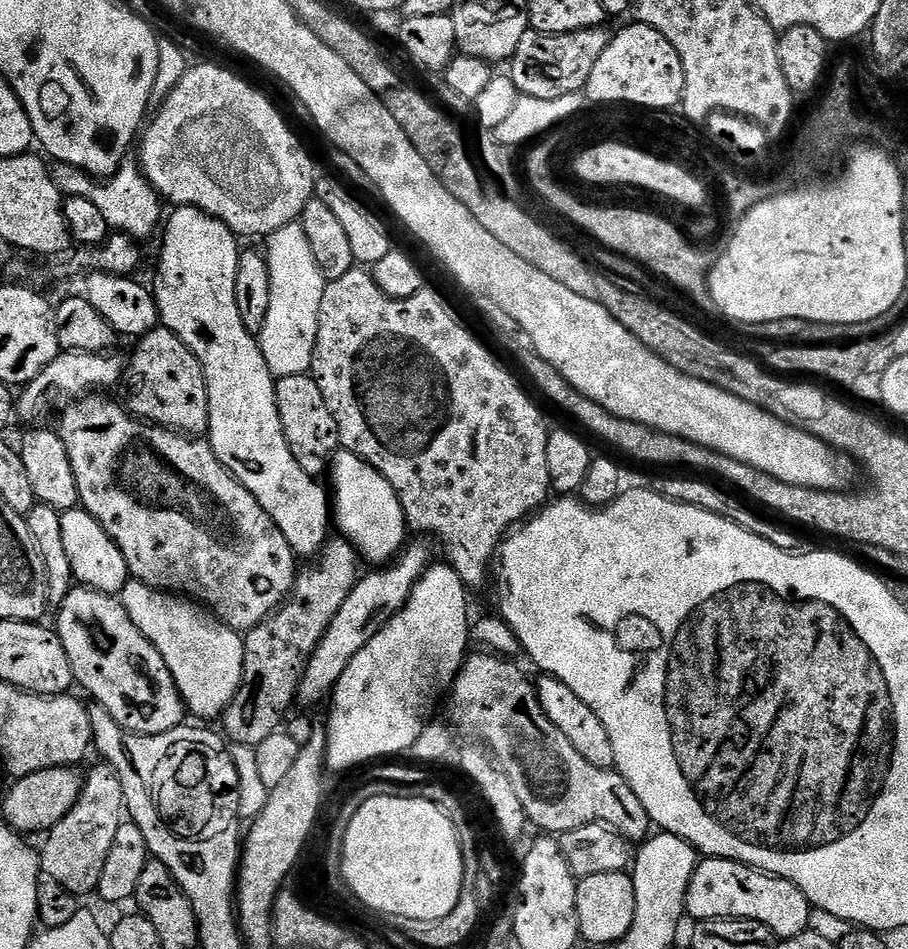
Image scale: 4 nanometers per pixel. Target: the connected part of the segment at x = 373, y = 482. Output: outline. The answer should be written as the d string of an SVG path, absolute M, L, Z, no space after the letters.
M339 451L330 465L330 496L334 501L334 520L340 523L339 535L356 548L359 555L372 566L384 566L396 559L405 547L404 535L410 529L404 521L404 511L398 502L394 486L370 462L353 452Z

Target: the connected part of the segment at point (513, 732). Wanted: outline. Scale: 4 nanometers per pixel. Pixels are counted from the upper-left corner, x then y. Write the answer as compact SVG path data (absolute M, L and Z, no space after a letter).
M489 651L477 652L477 656L472 654L465 659L450 689L452 720L462 731L472 736L480 735L485 740L487 751L503 768L504 775L510 778L510 786L514 786L514 794L518 794L518 802L522 802L527 823L537 824L544 834L563 834L587 824L601 823L627 836L629 841L643 841L650 832L646 806L638 802L638 794L630 790L626 778L611 768L599 768L586 762L586 758L570 746L570 738L566 738L566 734L546 718L535 683L531 679L528 681L527 674L518 665L512 664L516 662Z

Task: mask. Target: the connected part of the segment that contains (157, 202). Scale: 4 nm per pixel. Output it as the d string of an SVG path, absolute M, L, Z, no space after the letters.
M125 162L121 164L120 169L103 182L69 164L53 163L50 171L54 182L65 197L90 198L90 202L94 202L94 206L98 206L98 210L102 210L109 229L113 233L130 236L137 242L144 242L147 236L152 236L155 232L157 235L162 224L162 216L160 220L162 201L159 192L152 187L152 181L144 175L139 163Z

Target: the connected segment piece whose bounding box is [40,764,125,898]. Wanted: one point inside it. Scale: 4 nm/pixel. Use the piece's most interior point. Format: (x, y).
(75, 851)

